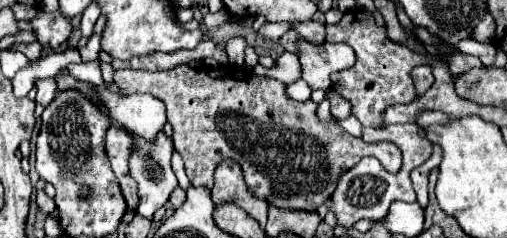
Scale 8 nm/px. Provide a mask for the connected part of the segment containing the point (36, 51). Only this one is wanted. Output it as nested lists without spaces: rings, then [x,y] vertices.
[[[30,43],[30,45],[16,45],[18,51],[22,51],[30,63],[38,61],[40,59],[40,53],[42,53],[42,47],[38,43]]]

